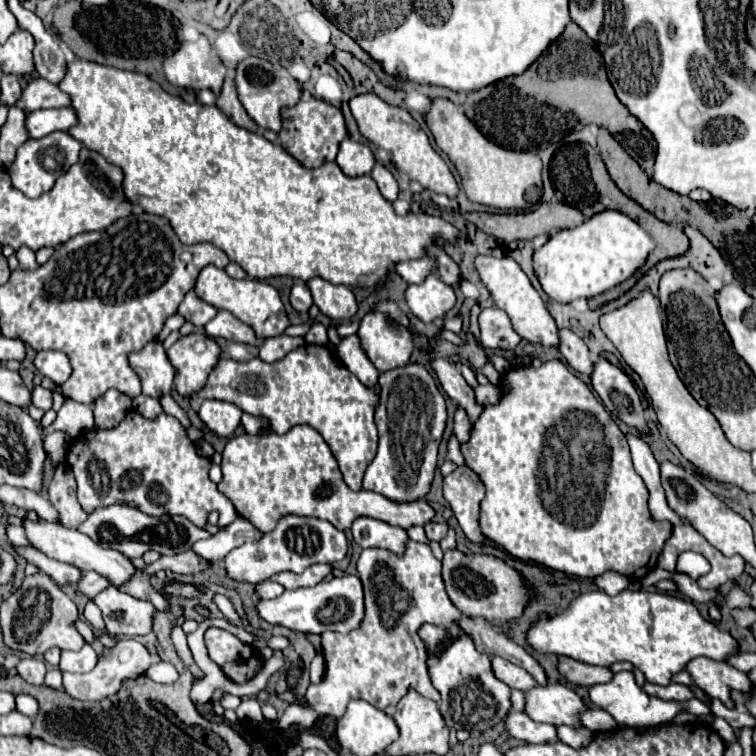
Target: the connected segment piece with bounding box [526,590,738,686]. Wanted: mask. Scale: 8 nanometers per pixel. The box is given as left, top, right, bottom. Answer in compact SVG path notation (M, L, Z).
M602 590L580 594L560 614L540 616L538 622L528 630L526 642L540 654L568 656L594 666L610 666L614 662L626 660L636 668L640 668L648 682L660 684L660 686L670 684L672 674L684 670L684 666L692 658L708 656L712 660L726 660L728 654L738 650L736 640L728 632L720 630L714 622L704 620L692 602L686 602L670 594L644 592L644 590L638 590L638 592L622 590L618 596L608 596Z

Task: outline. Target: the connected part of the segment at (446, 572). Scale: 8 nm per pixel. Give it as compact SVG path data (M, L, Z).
M446 550L442 558L442 578L452 604L468 616L484 616L490 624L504 626L508 620L522 614L534 592L522 584L522 576L506 562L484 554L464 554L460 550Z

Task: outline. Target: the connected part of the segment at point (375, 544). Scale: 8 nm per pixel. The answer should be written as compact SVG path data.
M356 518L352 524L352 538L356 538L362 548L386 548L398 556L404 552L404 544L408 542L404 528L374 518Z

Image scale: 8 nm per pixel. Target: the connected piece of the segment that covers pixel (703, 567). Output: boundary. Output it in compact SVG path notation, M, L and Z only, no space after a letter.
M682 552L678 558L678 572L688 574L692 580L704 576L708 570L710 570L708 560L696 552Z

